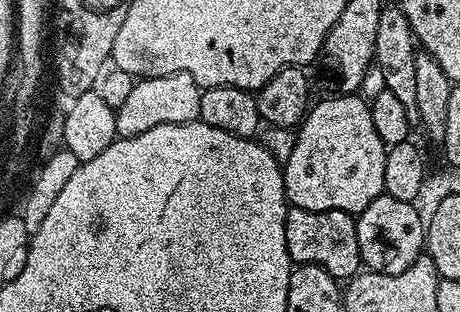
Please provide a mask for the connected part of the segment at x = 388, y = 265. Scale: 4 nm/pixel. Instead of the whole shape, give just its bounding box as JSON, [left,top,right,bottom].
[355,193,426,274]

